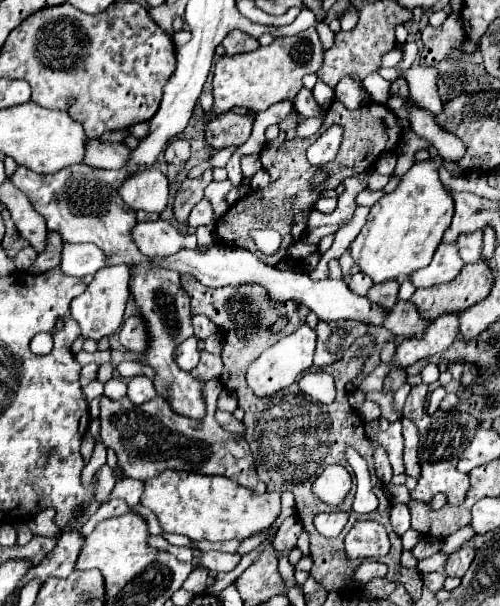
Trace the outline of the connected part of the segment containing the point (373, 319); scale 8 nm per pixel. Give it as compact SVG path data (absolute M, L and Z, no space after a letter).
M217 244L207 254L199 254L195 250L179 250L173 254L173 258L149 258L153 266L165 266L167 270L177 270L179 274L191 274L195 276L203 286L227 286L227 284L257 284L267 290L267 296L271 300L271 306L283 304L287 300L297 300L305 304L311 312L315 312L321 320L357 320L373 326L381 326L387 318L387 310L381 310L381 306L373 306L367 296L359 296L349 290L349 286L343 280L313 280L307 272L279 272L273 266L267 266L261 262L253 252L235 248L235 246L221 246Z

